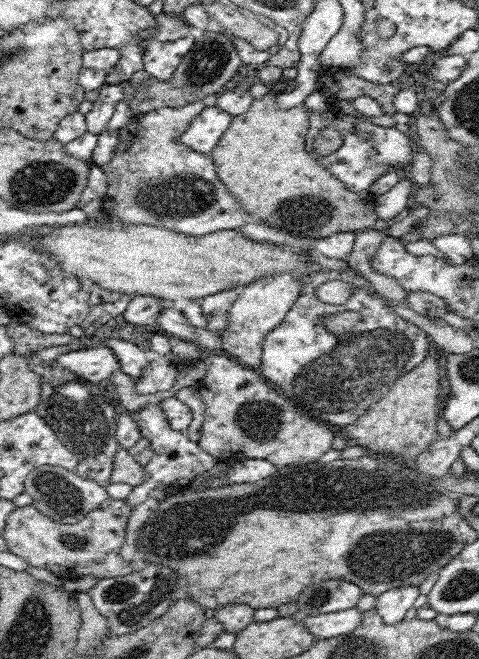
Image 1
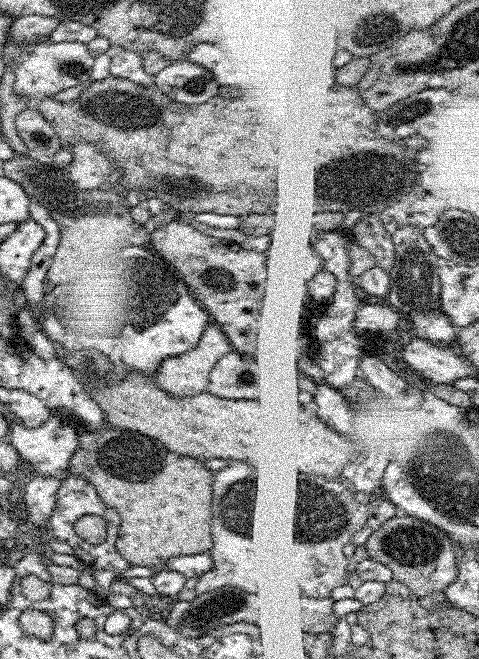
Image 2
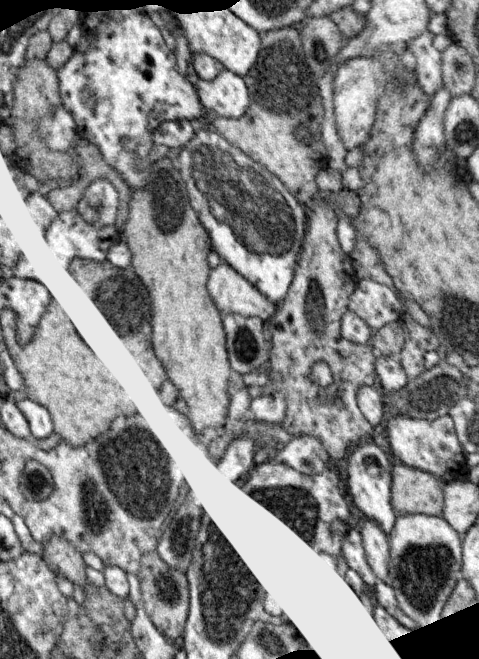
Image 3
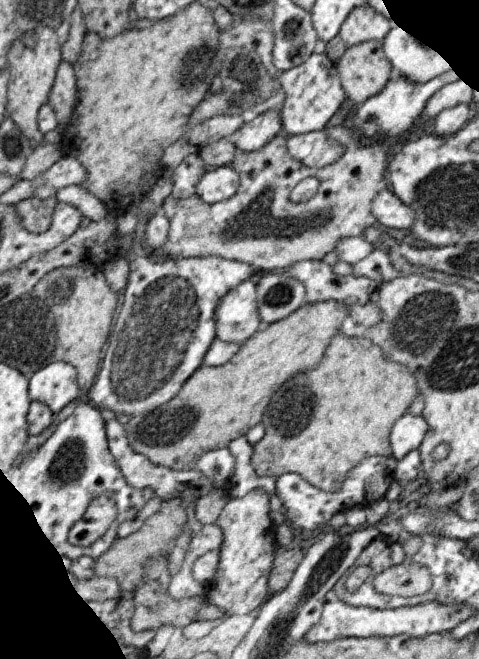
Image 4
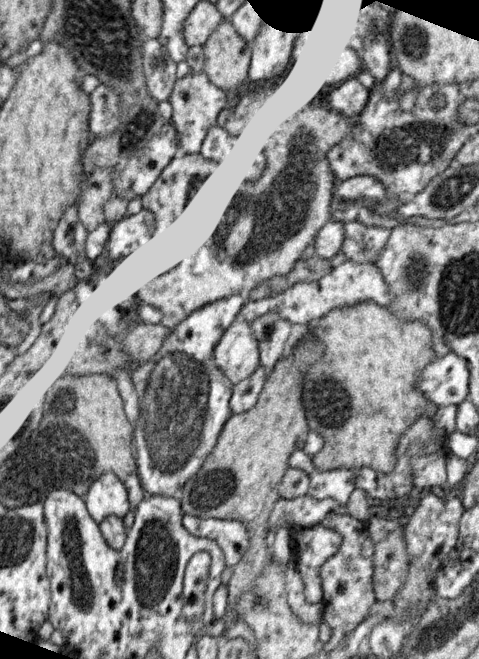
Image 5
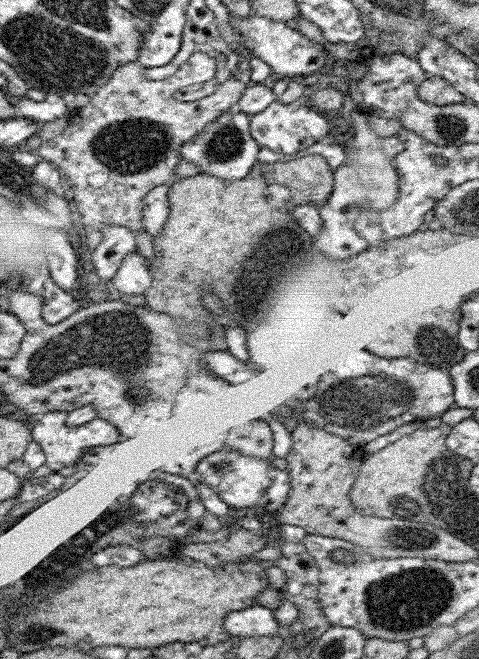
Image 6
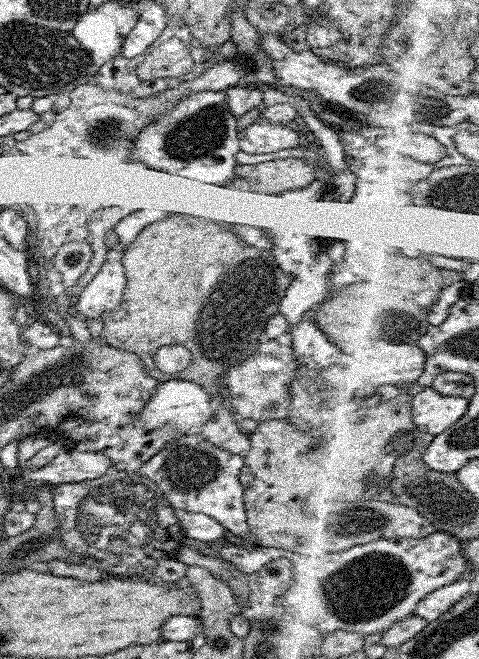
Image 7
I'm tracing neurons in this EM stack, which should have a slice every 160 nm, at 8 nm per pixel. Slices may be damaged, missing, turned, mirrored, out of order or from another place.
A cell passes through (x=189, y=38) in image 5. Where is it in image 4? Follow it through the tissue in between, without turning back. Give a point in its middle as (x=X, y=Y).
(x=364, y=23)

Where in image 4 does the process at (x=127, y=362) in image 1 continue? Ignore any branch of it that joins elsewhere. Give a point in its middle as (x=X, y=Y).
(x=392, y=211)

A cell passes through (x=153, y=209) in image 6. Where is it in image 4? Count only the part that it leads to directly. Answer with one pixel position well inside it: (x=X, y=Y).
(x=358, y=293)

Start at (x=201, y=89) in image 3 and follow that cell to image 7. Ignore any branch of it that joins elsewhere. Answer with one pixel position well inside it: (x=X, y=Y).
(x=433, y=412)

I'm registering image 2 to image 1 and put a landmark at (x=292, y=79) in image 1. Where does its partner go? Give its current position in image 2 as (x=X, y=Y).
(x=115, y=596)

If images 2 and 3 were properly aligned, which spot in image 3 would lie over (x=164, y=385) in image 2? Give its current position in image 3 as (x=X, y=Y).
(x=201, y=282)

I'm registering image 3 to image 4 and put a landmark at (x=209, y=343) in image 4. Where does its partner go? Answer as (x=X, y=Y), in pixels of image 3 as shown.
(x=226, y=252)

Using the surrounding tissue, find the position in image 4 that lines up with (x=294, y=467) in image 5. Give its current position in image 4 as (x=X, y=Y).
(x=240, y=444)

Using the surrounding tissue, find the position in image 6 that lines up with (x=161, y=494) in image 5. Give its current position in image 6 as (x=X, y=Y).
(x=453, y=386)

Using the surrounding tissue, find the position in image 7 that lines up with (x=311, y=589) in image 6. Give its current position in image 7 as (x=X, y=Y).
(x=275, y=598)

